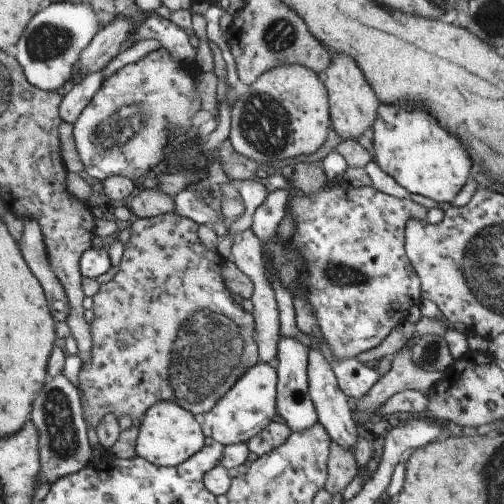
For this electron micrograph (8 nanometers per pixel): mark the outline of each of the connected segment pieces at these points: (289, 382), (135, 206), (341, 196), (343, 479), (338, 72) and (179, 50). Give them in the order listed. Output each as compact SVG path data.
M284 337L279 344L278 370L280 372L279 387L279 414L280 419L296 431L305 431L317 421L316 409L313 400L308 394L309 382L307 379L308 348L300 339Z
M146 189L132 202L131 211L139 218L175 214L176 198L162 189Z
M334 181L325 186L312 197L306 194L296 192L291 202L293 213L297 216L298 231L292 237L292 243L296 243L301 248L301 253L307 262L307 285L309 286L309 302L312 310L317 318L317 324L323 334L324 344L329 348L333 356L339 361L352 357L360 357L366 354L368 350L376 348L378 344L394 330L395 326L406 321L408 310L412 305L418 305L421 301L421 280L418 273L414 270L413 264L410 262L405 251L405 226L410 219L426 221L428 209L421 204L414 202L412 199L399 199L398 197L387 195L382 191L370 187L354 187L346 181Z
M337 442L330 444L329 479L326 480L326 492L331 495L342 492L357 475L356 450L347 449Z
M334 54L333 63L325 70L326 84L329 88L330 108L333 115L334 130L343 138L356 139L364 131L371 130L377 115L379 98L374 89L368 86L362 70L348 54Z
M157 15L146 20L135 35L123 44L122 52L130 50L132 46L136 46L142 40L157 39L161 42L162 46L170 49L172 54L183 63L192 64L196 58L197 48L194 48L191 37L184 30L180 30L179 26L171 19L165 19Z

